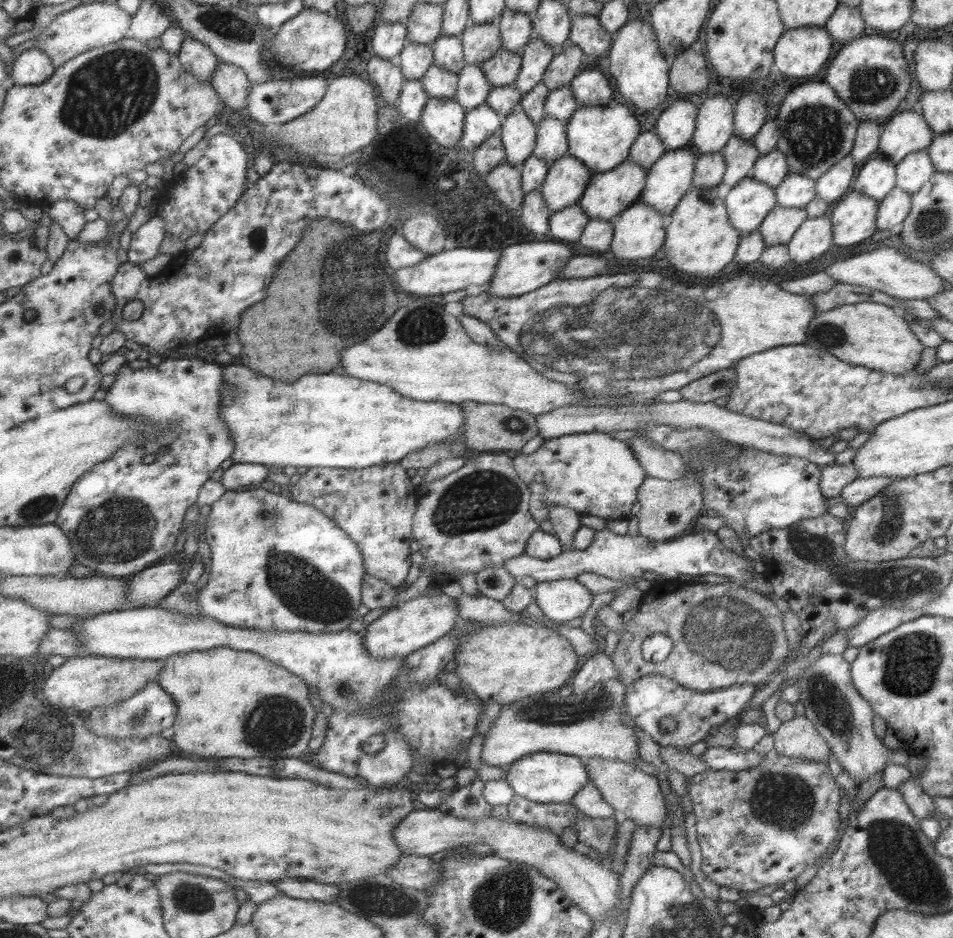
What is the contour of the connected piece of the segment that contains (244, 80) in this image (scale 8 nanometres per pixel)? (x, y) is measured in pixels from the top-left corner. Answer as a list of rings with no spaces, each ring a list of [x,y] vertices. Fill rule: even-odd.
[[[218,60],[209,81],[223,106],[229,107],[233,112],[246,113],[246,96],[251,82],[242,68]]]

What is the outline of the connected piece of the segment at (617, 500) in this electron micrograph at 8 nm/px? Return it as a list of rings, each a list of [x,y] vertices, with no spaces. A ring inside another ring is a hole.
[[[577,433],[544,439],[530,454],[517,454],[512,458],[515,472],[528,485],[533,476],[541,472],[546,489],[539,497],[547,506],[567,507],[581,515],[595,515],[608,519],[626,518],[631,505],[636,501],[636,488],[646,477],[626,441],[611,437],[608,433]]]

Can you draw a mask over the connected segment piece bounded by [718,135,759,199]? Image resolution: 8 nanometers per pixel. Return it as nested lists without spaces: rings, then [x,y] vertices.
[[[732,135],[720,152],[725,163],[725,172],[721,180],[718,195],[723,199],[731,187],[751,175],[752,166],[759,152],[750,140]]]

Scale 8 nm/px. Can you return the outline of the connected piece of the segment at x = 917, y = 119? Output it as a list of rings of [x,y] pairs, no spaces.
[[[905,110],[904,112],[896,113],[885,122],[880,123],[880,125],[881,130],[877,153],[889,157],[895,164],[905,155],[926,150],[927,146],[931,144],[931,140],[934,138],[934,134],[929,130],[929,126],[925,124],[925,120],[913,110]]]

